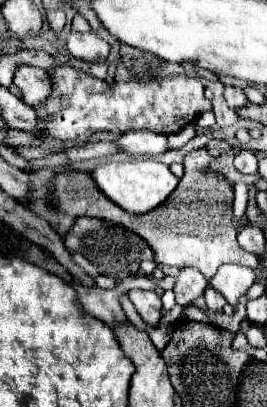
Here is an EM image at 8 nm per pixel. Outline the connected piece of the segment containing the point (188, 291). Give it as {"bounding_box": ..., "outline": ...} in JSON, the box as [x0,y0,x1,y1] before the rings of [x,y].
{"bounding_box":[174,268,206,306],"outline":[[[184,268],[180,276],[176,278],[174,294],[176,294],[176,304],[180,306],[190,306],[194,298],[202,296],[206,290],[206,278],[200,270],[196,268]]]}

